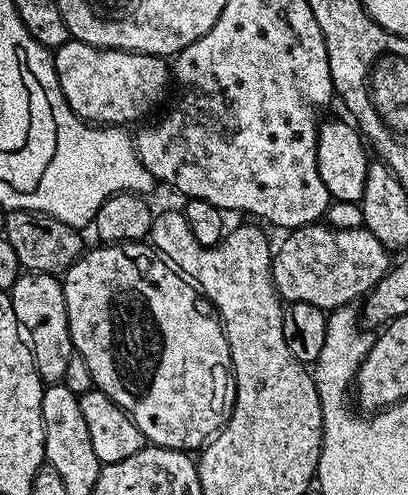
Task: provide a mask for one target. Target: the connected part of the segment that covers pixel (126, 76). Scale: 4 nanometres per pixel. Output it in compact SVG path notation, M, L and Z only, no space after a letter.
M72 38L53 52L53 65L59 86L63 90L63 98L67 98L73 113L98 126L129 126L132 120L143 119L164 98L165 87L171 83L170 65L160 56L124 52L114 48L96 48Z

